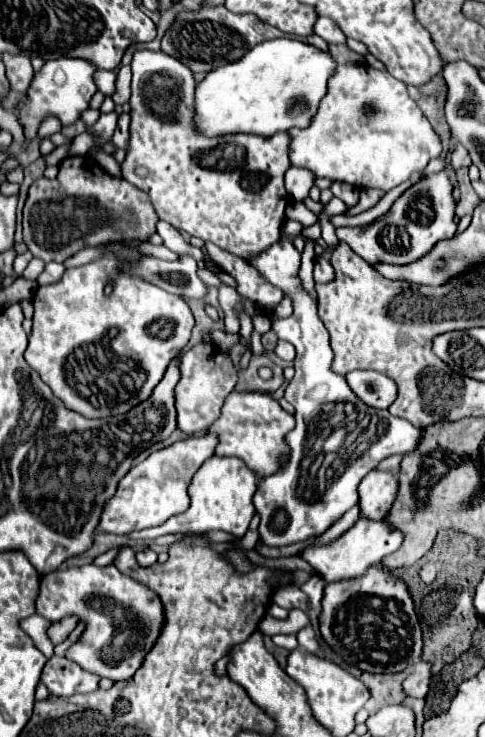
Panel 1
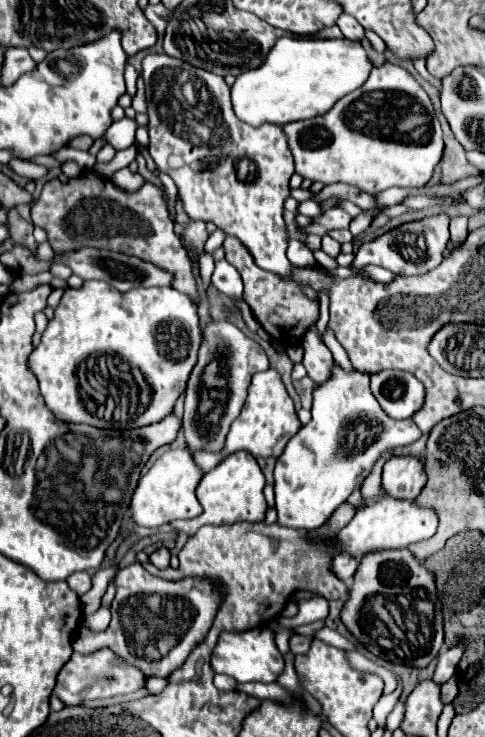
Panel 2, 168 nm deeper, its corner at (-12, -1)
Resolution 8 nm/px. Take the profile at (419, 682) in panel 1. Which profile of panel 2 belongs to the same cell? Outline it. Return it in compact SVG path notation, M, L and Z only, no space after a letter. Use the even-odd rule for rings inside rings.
M456 645L456 647L450 647L448 651L444 651L438 657L438 663L436 663L436 671L434 671L432 681L438 683L438 685L446 683L456 673L456 665L458 665L460 657L462 657L462 645Z

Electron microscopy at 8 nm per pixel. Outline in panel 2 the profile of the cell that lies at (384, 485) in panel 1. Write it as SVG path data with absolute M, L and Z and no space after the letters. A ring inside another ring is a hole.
M390 457L382 469L382 489L392 499L416 499L424 487L424 465L418 457Z

